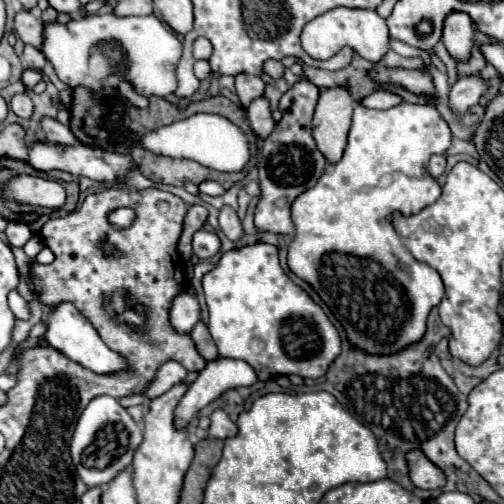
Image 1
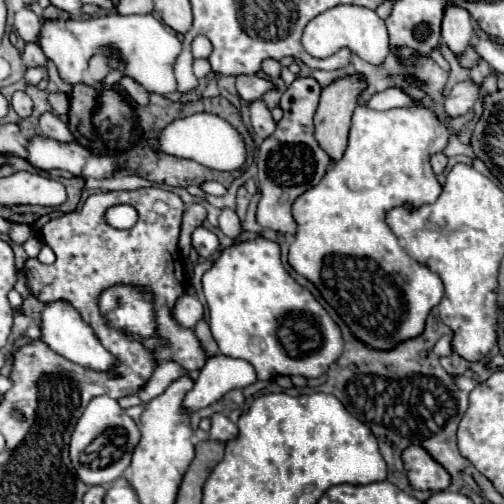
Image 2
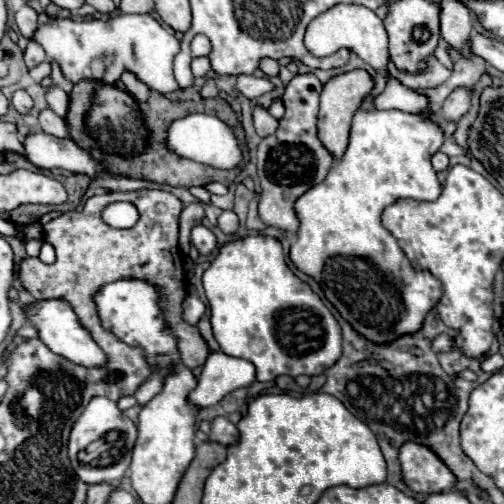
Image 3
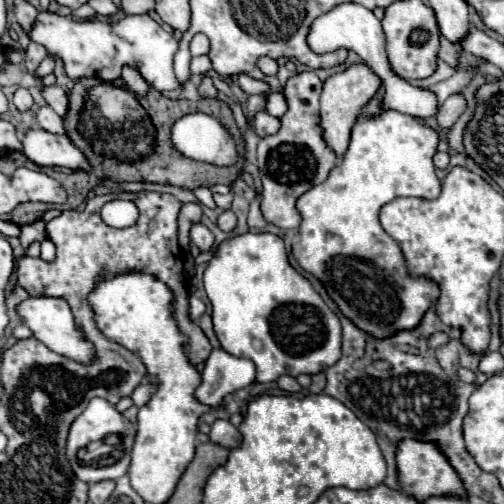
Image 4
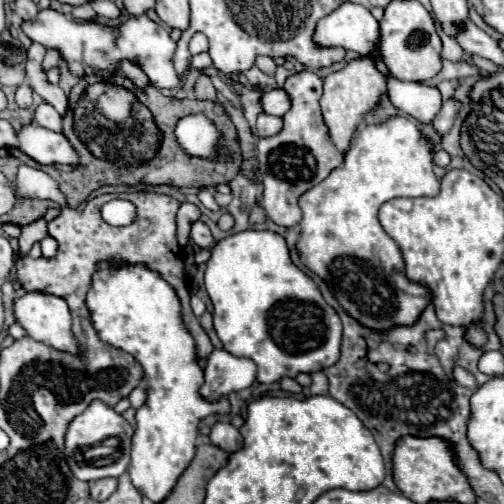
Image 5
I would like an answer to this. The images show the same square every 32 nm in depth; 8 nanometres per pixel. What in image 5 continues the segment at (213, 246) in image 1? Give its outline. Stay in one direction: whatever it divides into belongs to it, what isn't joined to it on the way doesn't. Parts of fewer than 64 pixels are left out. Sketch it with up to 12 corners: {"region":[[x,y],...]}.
{"region":[[200,220],[192,224],[190,238],[200,248],[214,244],[210,228]]}

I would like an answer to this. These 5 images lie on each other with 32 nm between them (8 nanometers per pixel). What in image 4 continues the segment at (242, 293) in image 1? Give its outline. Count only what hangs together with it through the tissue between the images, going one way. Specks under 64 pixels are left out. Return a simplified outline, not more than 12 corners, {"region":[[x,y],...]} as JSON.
{"region":[[280,236],[218,244],[214,332],[258,382],[338,362],[340,320]]}

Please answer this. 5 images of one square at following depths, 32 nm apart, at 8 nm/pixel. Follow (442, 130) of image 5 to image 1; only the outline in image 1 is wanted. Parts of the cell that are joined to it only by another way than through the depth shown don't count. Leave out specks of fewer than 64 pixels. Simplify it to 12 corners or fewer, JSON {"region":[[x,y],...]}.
{"region":[[474,76],[450,88],[450,110],[464,114],[478,104],[488,84]]}

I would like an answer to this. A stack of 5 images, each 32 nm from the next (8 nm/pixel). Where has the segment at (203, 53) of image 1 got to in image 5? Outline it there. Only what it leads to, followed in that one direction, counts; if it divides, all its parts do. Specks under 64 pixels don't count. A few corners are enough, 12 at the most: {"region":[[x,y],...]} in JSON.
{"region":[[194,34],[190,40],[190,54],[208,50],[204,34]]}

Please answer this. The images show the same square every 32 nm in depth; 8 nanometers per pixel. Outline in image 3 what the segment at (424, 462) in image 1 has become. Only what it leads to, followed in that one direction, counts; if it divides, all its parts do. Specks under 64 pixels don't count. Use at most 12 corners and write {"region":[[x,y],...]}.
{"region":[[404,442],[398,460],[416,494],[456,488],[456,476],[430,446]]}

